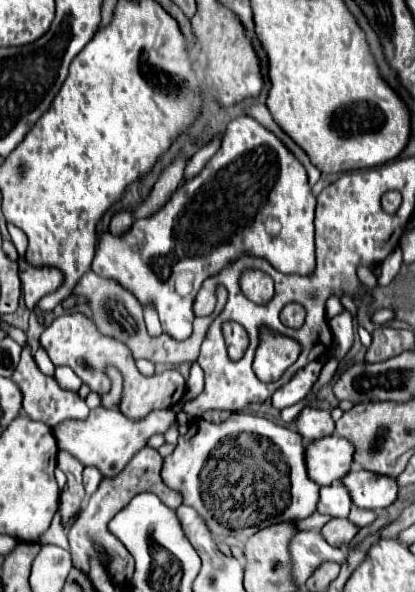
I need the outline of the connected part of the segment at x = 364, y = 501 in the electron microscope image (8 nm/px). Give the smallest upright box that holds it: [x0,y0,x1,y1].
[341,468,399,510]

